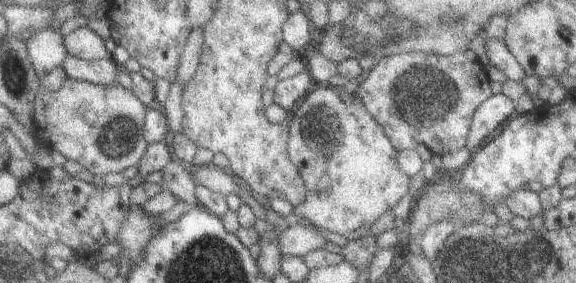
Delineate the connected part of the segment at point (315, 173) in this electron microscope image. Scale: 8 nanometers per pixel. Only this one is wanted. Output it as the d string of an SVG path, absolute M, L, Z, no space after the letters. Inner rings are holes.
M327 84L315 85L294 106L287 127L287 157L296 167L306 189L306 198L293 207L296 218L307 219L312 227L336 233L346 240L356 240L370 234L369 228L382 214L389 211L408 191L409 178L398 170L396 151L384 136L382 127L368 115L357 95L358 86L349 88L352 99L342 101L338 90Z

